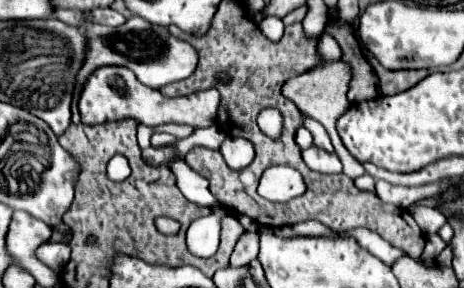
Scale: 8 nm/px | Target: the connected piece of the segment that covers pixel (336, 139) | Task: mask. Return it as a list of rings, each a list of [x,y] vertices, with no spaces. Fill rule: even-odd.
[[[330,63],[330,65],[324,65],[324,67],[316,67],[316,69],[308,71],[308,73],[302,73],[302,75],[298,75],[298,77],[294,77],[294,79],[288,79],[288,81],[282,85],[282,95],[284,95],[286,99],[290,99],[302,113],[306,113],[308,117],[320,121],[320,123],[326,127],[326,131],[328,131],[328,135],[330,135],[330,139],[332,139],[332,145],[334,145],[334,149],[338,151],[338,157],[342,159],[344,173],[346,173],[350,179],[356,179],[356,177],[360,177],[360,175],[364,173],[364,167],[362,167],[360,161],[356,161],[356,159],[348,153],[348,149],[342,145],[340,135],[338,135],[338,131],[336,131],[336,121],[338,121],[340,115],[344,115],[344,113],[348,111],[348,107],[350,107],[350,101],[346,99],[348,83],[350,83],[350,69],[348,69],[346,65],[342,65],[342,63]]]

